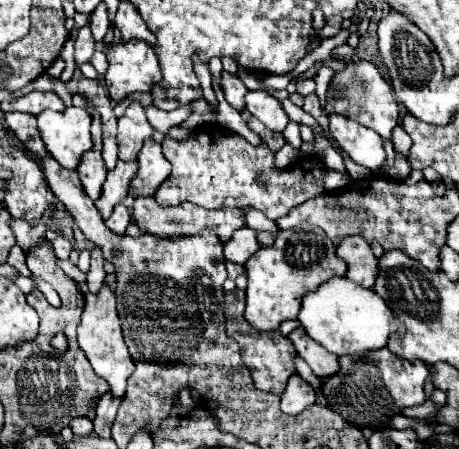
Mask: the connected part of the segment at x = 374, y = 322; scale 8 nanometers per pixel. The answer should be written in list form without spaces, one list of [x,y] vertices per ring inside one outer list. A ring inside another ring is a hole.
[[[339,276],[323,282],[315,292],[309,292],[303,298],[299,320],[313,340],[337,356],[381,350],[389,344],[389,338],[393,334],[401,338],[405,332],[405,326],[401,326],[385,300],[381,300],[373,290],[357,286],[349,278]]]

